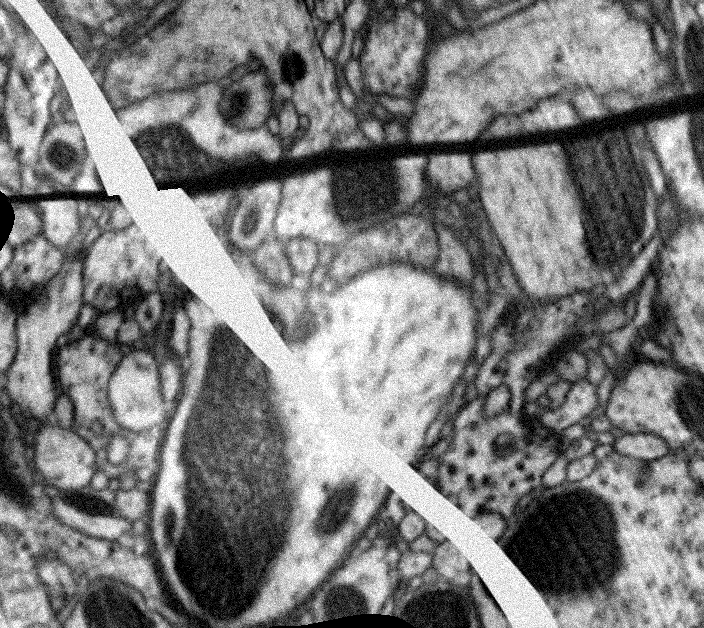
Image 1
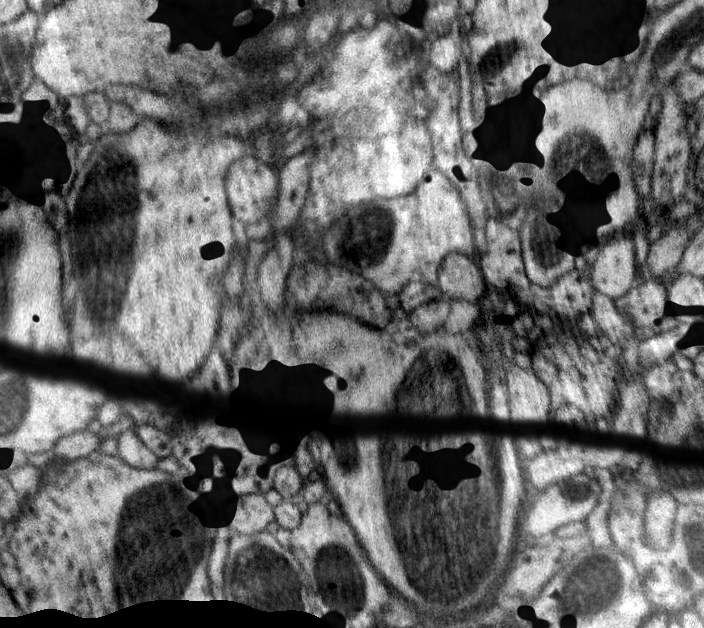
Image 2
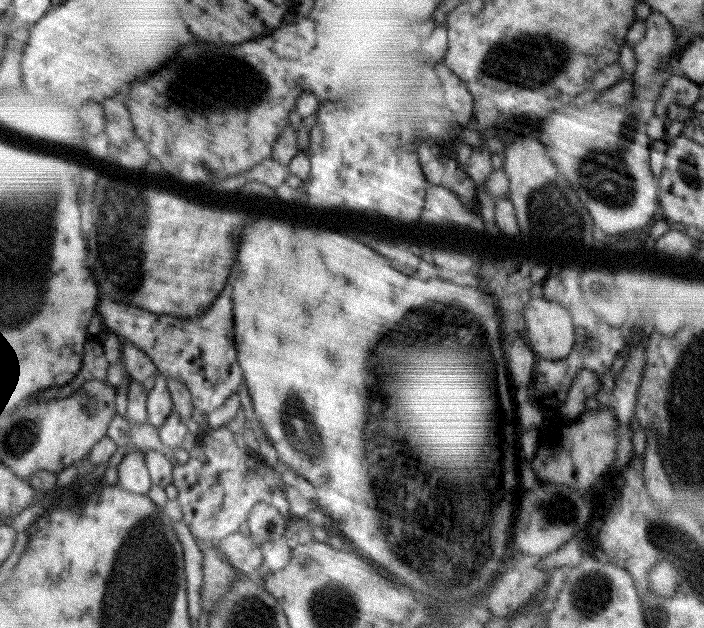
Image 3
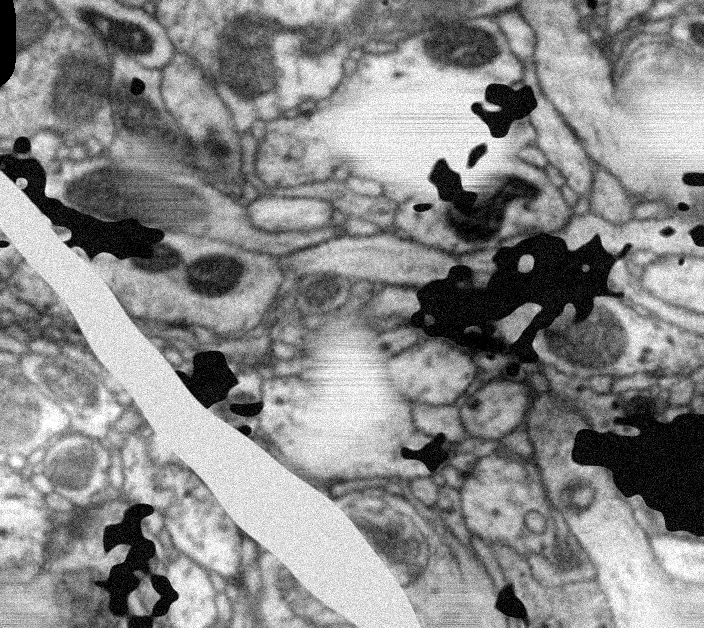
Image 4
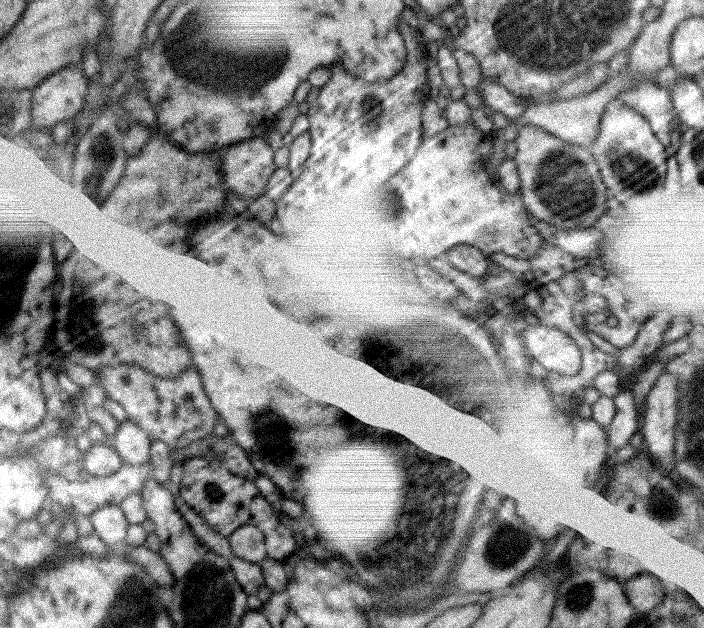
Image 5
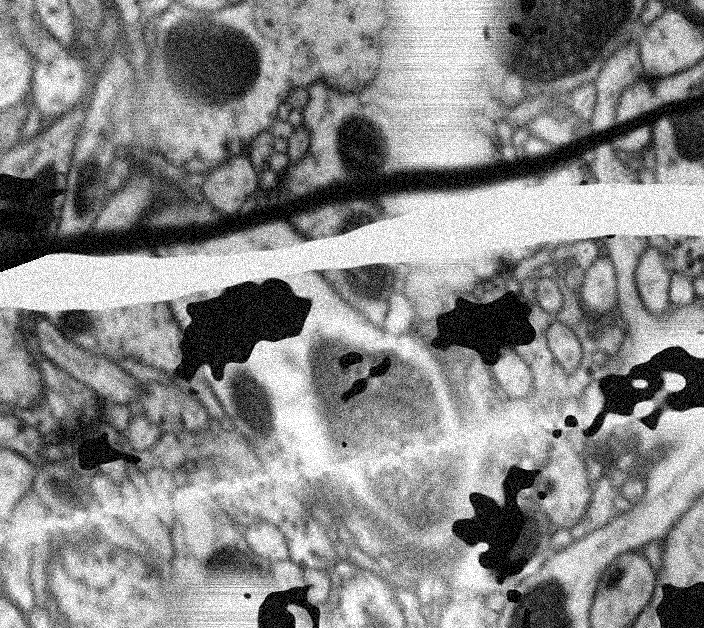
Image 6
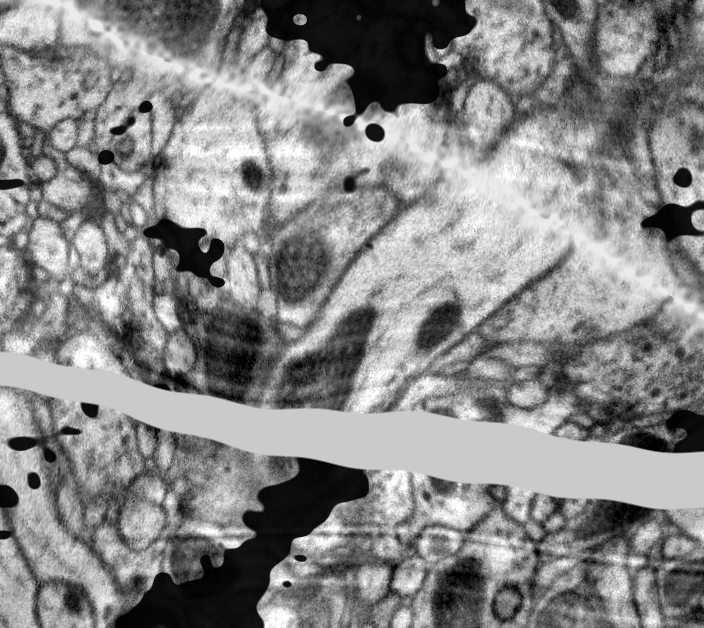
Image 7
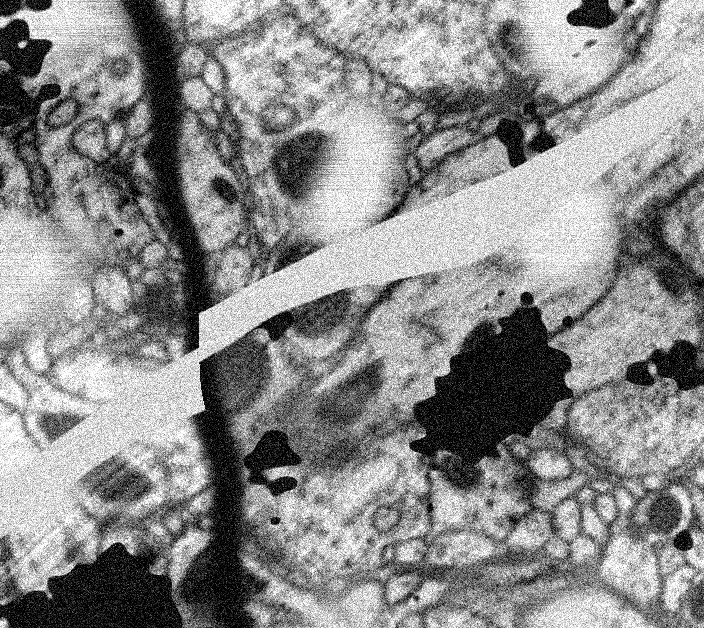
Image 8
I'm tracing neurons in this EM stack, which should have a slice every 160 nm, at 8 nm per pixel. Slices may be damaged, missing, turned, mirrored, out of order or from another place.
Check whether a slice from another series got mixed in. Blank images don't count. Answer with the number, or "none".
4

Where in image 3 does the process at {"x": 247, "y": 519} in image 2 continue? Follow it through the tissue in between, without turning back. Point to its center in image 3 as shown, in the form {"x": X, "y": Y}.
{"x": 244, "y": 554}

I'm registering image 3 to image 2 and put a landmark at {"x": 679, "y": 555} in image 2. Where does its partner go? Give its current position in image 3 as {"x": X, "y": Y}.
{"x": 669, "y": 587}

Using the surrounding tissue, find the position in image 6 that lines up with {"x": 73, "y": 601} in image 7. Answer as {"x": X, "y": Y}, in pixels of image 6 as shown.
{"x": 616, "y": 562}

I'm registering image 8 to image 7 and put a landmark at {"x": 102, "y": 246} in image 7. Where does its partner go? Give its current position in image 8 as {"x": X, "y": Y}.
{"x": 125, "y": 263}

